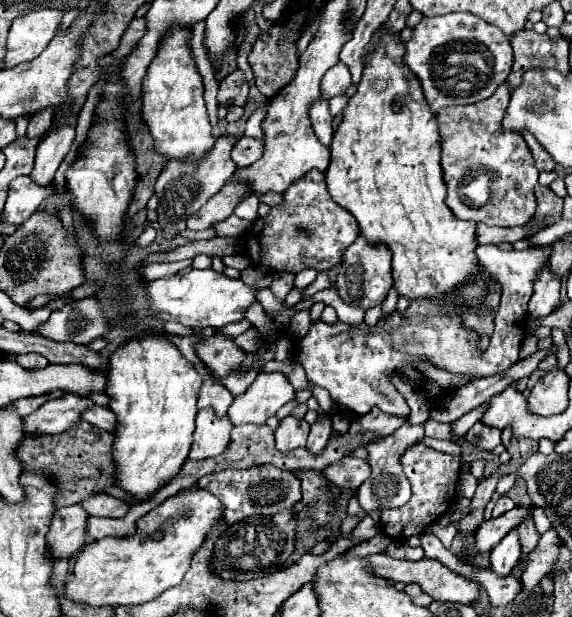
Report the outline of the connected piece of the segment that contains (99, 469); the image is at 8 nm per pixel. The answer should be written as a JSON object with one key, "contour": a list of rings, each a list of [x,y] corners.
{"contour":[[[81,421],[71,431],[61,435],[37,435],[25,437],[19,445],[19,457],[25,469],[45,471],[53,475],[59,485],[59,495],[55,497],[57,507],[67,507],[85,501],[89,495],[103,493],[105,487],[115,485],[115,461],[113,461],[113,445],[115,435],[109,431],[101,431],[87,421]]]}

